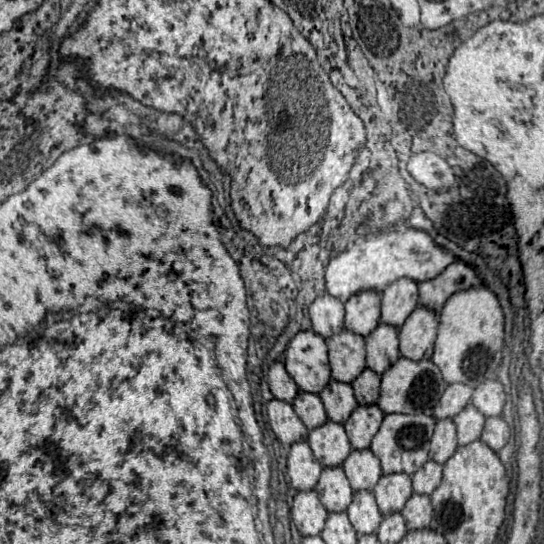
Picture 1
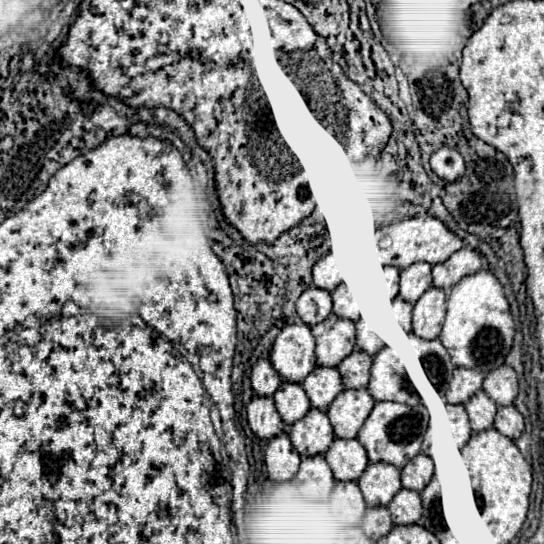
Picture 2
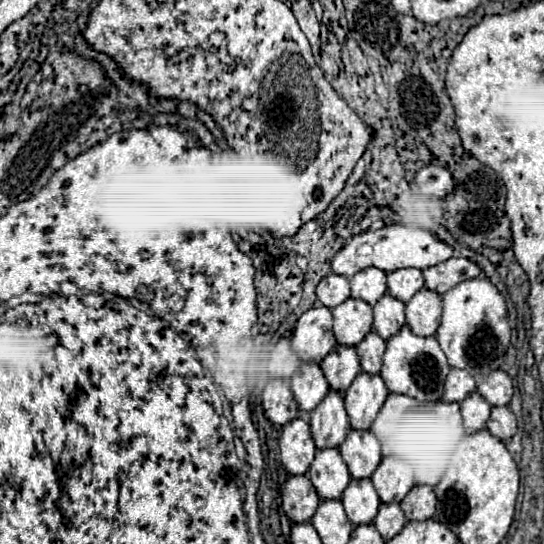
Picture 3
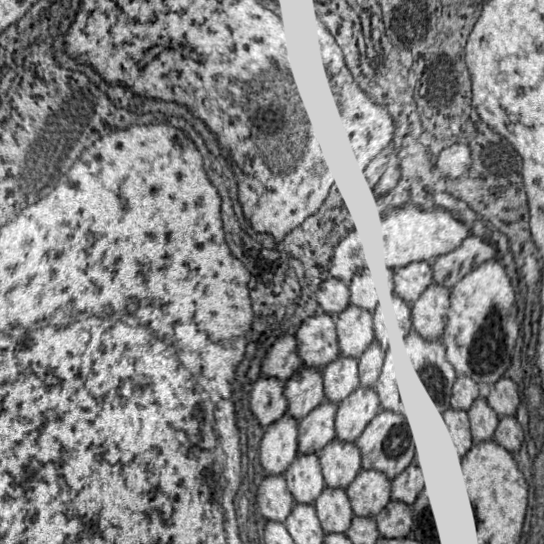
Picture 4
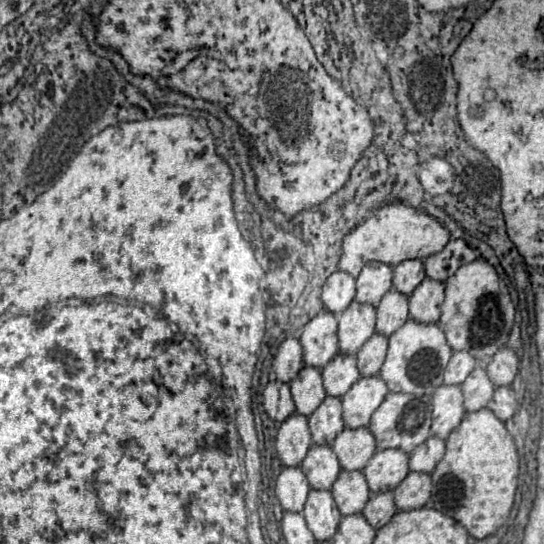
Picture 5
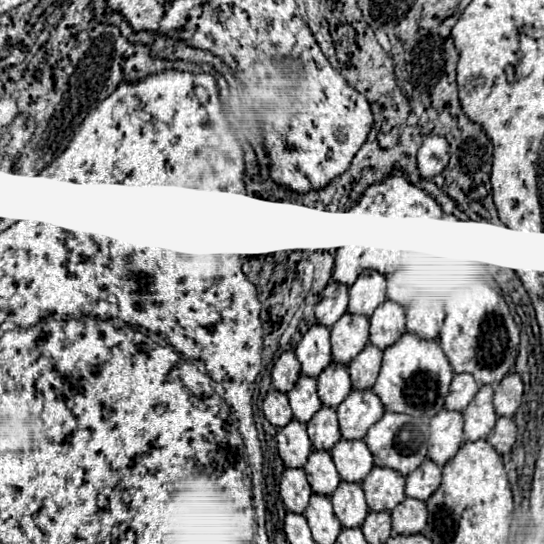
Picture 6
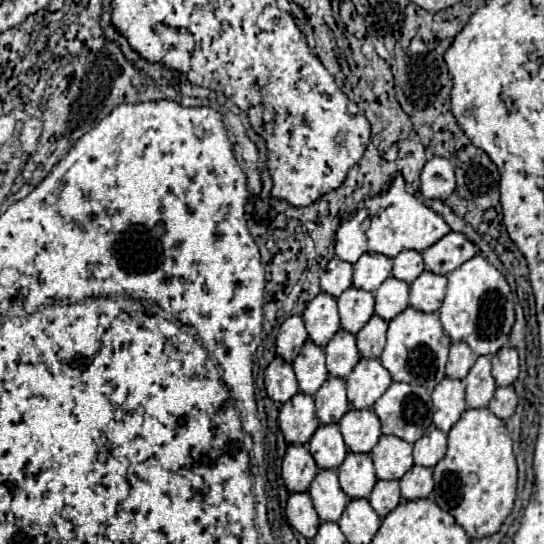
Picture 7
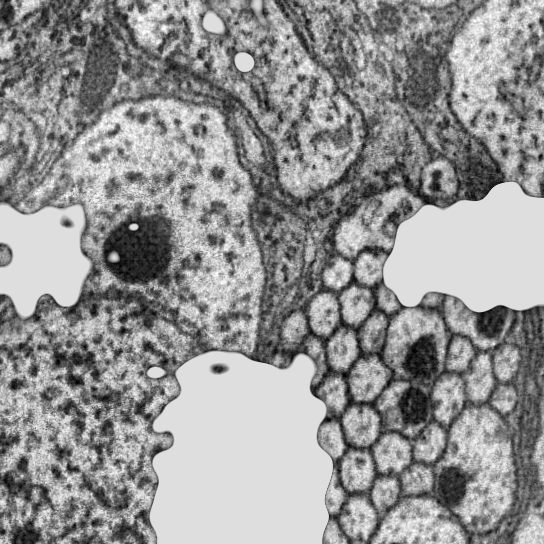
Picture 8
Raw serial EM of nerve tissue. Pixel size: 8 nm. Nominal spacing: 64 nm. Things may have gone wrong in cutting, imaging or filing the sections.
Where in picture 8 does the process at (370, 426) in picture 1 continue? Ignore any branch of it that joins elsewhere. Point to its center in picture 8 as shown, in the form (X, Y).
(367, 378)

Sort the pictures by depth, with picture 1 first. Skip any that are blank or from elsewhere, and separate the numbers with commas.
1, 2, 3, 4, 5, 6, 7, 8

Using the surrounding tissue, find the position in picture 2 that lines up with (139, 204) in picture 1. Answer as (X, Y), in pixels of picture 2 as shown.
(125, 205)

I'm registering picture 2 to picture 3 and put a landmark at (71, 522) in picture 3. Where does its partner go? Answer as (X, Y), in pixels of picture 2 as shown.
(57, 514)

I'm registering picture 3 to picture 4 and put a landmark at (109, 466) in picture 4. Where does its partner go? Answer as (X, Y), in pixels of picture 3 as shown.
(136, 462)

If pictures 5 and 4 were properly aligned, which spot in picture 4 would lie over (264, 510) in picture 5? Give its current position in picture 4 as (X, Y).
(244, 511)

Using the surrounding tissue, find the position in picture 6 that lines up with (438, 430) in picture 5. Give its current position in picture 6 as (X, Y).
(434, 462)

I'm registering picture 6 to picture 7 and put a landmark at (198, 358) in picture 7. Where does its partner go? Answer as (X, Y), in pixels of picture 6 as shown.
(202, 383)

